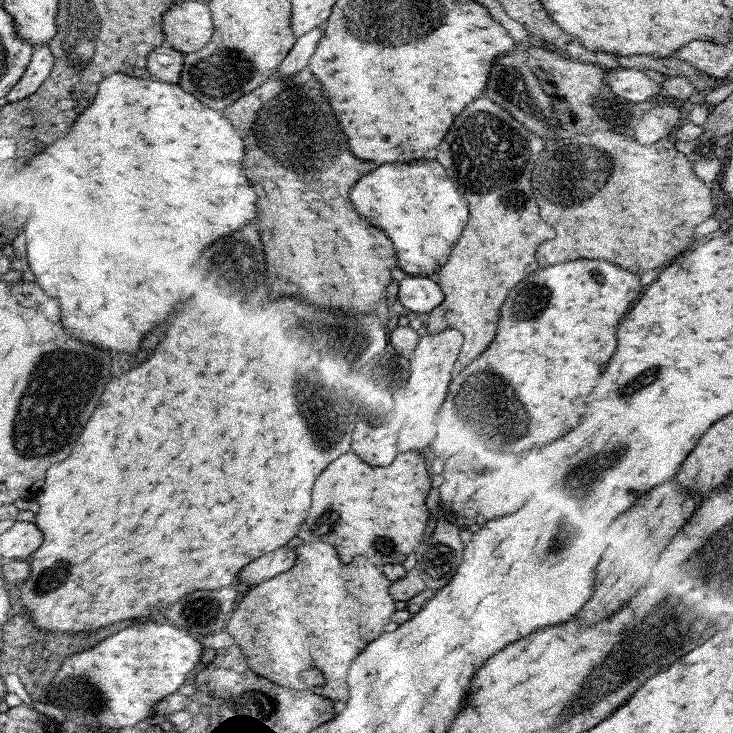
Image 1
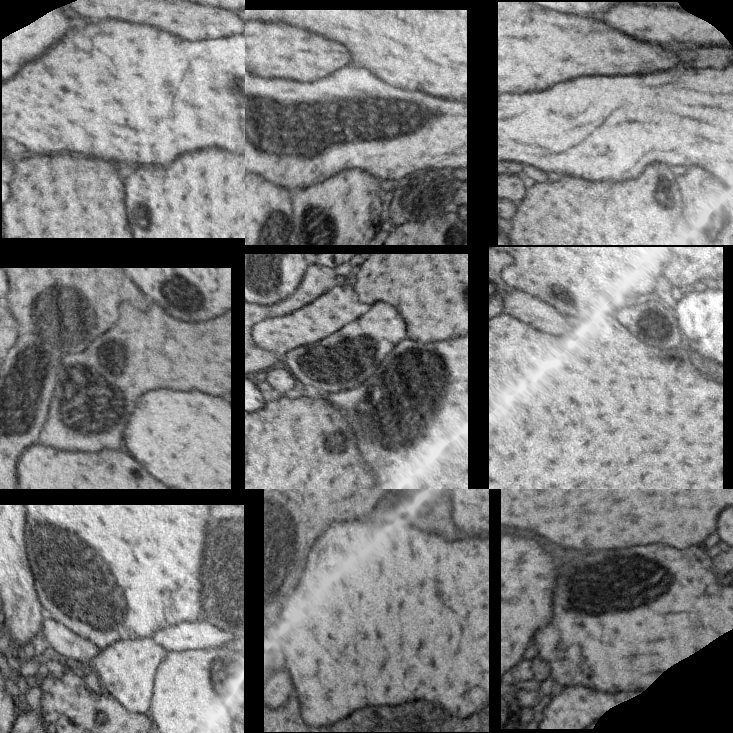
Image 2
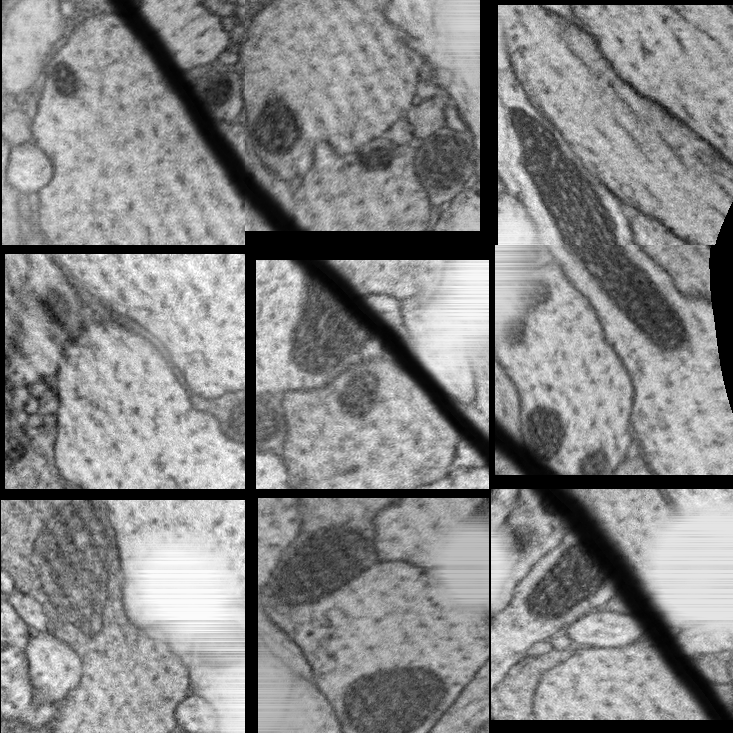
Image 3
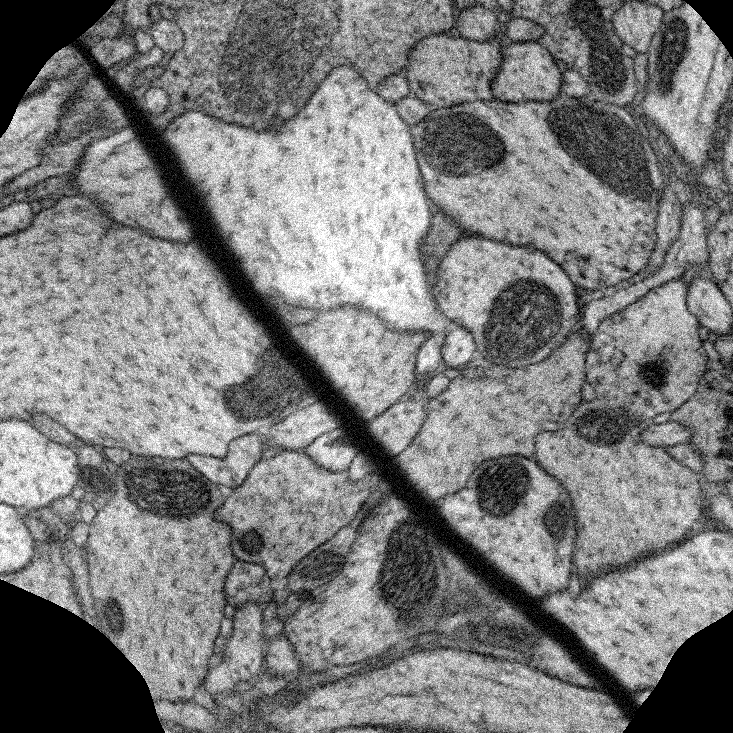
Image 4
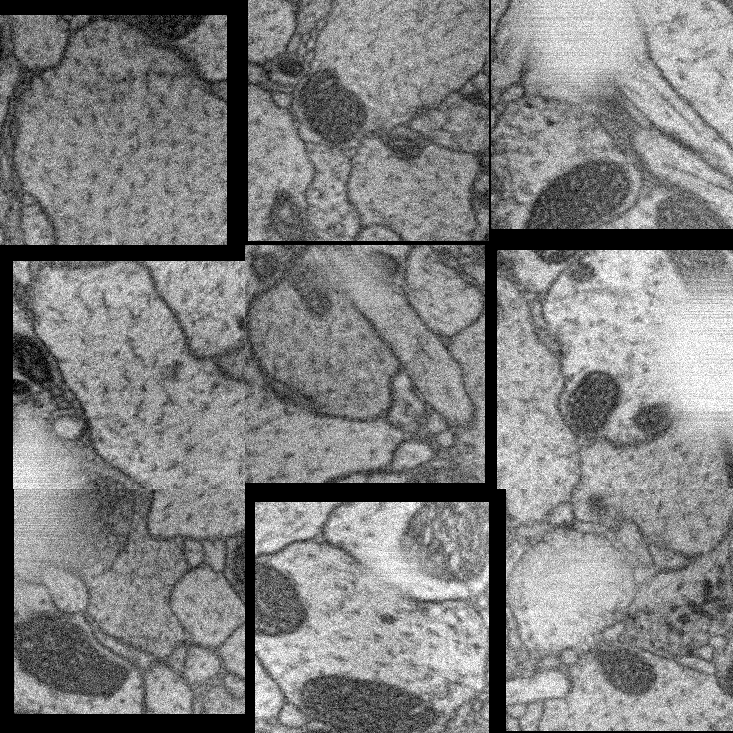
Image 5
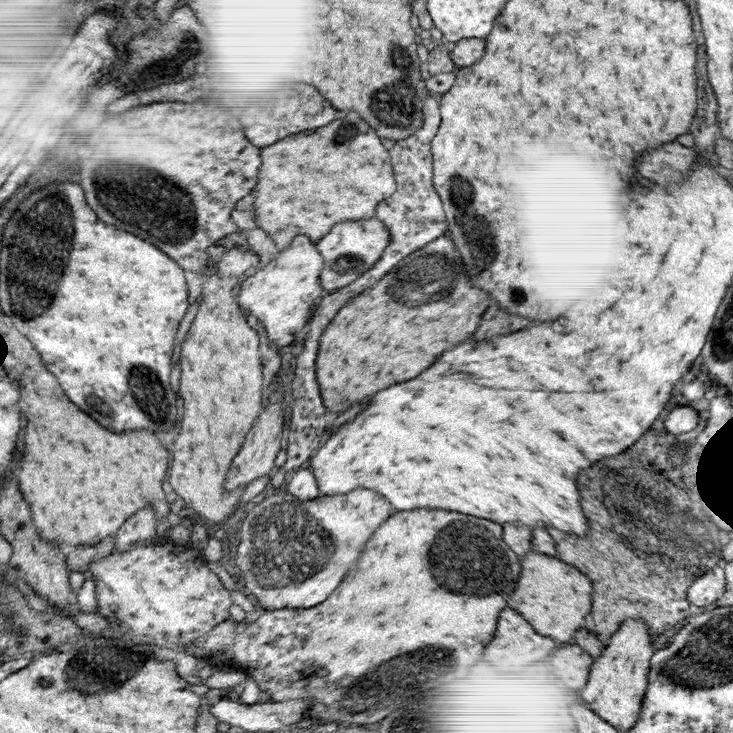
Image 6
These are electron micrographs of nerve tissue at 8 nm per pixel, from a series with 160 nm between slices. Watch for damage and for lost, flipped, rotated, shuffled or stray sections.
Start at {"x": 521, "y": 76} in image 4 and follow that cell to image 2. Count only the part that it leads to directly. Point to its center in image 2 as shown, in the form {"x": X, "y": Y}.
{"x": 129, "y": 671}

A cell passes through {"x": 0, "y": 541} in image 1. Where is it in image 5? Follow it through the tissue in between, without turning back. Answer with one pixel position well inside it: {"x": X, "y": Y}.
{"x": 39, "y": 235}

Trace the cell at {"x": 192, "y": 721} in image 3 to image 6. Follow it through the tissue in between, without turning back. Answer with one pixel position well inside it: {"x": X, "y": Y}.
{"x": 570, "y": 668}

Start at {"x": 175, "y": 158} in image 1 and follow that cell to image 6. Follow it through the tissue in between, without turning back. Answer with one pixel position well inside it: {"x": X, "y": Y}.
{"x": 478, "y": 429}

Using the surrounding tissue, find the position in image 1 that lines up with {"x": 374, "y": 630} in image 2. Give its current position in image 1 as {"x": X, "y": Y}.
{"x": 149, "y": 187}

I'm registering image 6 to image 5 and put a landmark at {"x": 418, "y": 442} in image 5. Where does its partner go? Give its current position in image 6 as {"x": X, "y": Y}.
{"x": 295, "y": 467}

